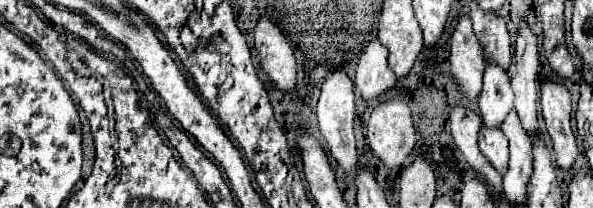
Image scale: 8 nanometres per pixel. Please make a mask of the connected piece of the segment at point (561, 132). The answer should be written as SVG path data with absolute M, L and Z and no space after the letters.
M551 81L541 83L541 107L547 133L553 141L553 153L559 169L571 171L577 159L577 143L571 131L571 95Z

